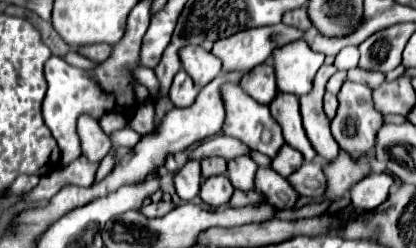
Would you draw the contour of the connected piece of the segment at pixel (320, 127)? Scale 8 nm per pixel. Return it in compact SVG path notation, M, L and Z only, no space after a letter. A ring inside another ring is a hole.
M322 66L314 78L314 88L310 94L300 98L300 112L304 120L304 130L308 134L308 140L312 142L314 150L328 162L332 162L340 146L334 142L334 136L330 134L330 120L322 110L322 98L324 98L324 86L328 78L336 72L334 66Z

